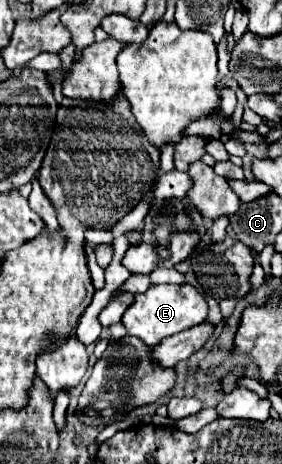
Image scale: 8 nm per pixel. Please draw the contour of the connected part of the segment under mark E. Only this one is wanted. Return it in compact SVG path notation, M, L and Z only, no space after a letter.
M157 284L151 286L145 294L137 294L135 302L123 314L123 324L131 336L141 338L147 346L161 344L163 338L169 338L181 330L193 328L207 320L207 302L197 288L183 284Z

